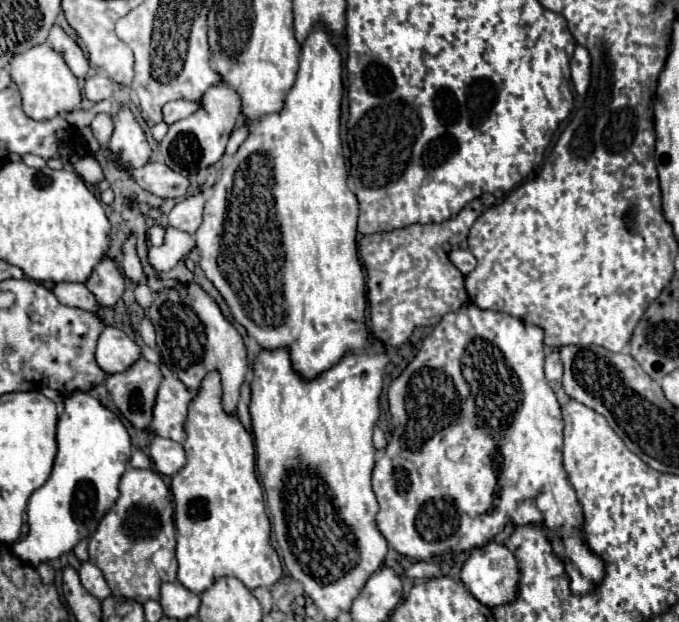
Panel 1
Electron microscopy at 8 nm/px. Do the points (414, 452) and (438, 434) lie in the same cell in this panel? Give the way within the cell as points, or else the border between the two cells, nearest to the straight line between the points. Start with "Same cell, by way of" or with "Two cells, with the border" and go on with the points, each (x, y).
Same cell, by way of (422, 458)

